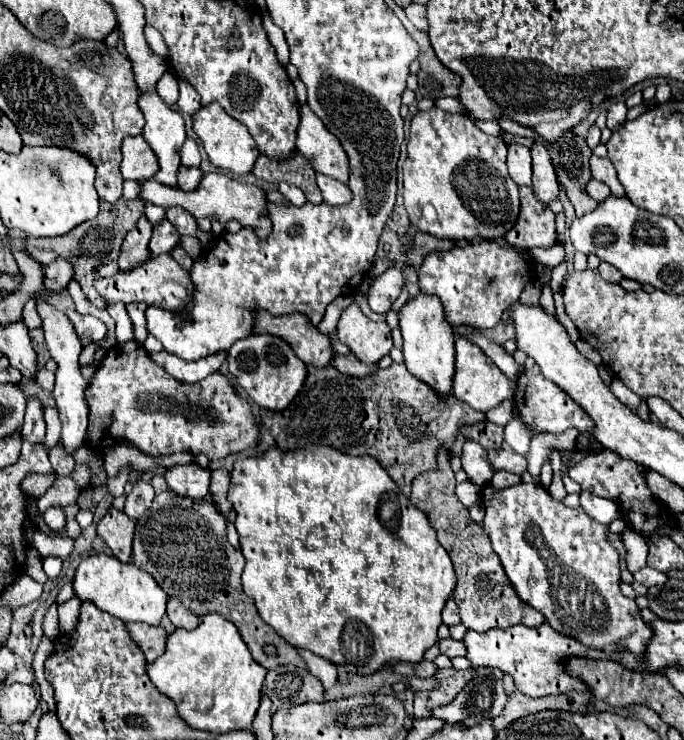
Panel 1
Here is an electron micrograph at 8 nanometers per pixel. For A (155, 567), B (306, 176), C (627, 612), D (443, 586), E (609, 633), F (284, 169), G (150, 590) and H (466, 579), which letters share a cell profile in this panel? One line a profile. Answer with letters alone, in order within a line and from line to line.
A
B F
C E
D
G
H

